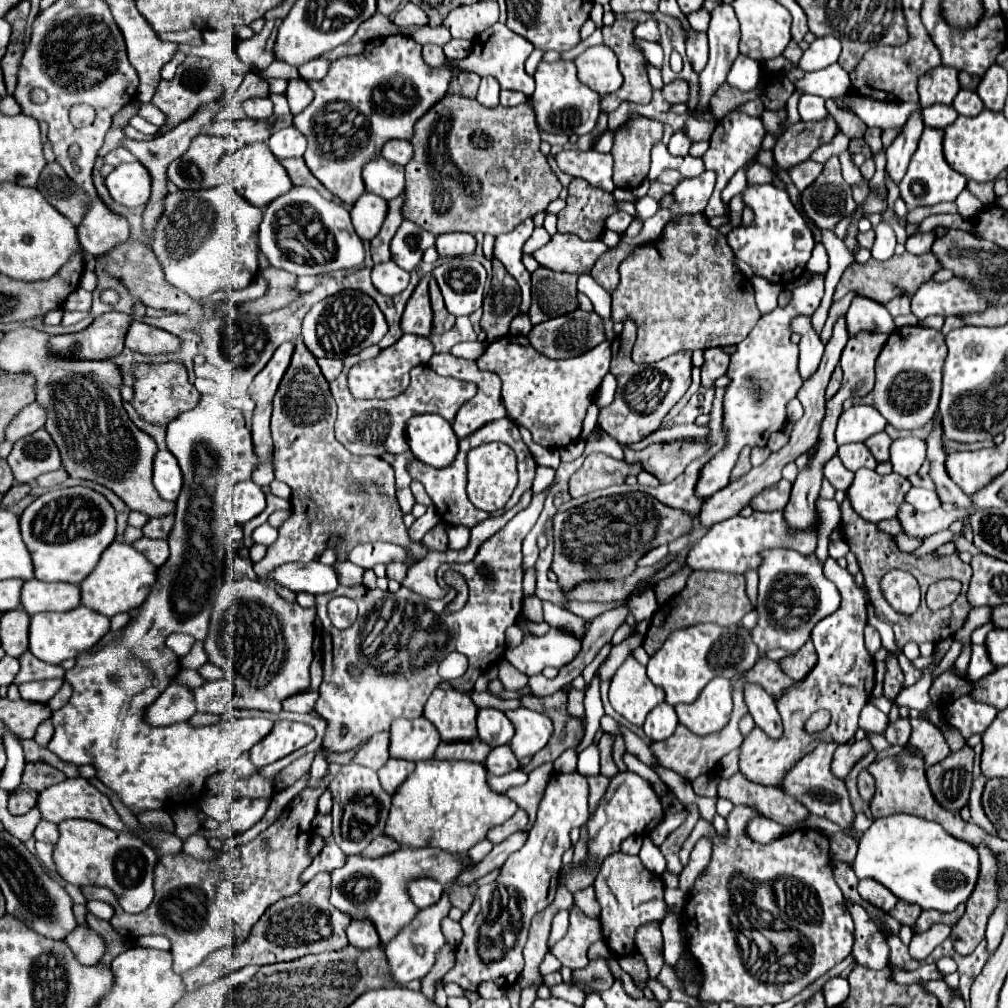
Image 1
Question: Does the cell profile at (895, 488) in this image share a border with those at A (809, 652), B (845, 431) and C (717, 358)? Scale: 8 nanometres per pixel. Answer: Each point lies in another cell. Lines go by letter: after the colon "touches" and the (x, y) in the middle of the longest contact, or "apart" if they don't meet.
A: apart
B: apart
C: apart

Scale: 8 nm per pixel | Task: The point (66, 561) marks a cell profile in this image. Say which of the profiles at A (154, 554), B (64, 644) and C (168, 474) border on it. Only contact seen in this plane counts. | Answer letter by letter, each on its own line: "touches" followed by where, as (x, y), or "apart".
A: apart
B: apart
C: apart

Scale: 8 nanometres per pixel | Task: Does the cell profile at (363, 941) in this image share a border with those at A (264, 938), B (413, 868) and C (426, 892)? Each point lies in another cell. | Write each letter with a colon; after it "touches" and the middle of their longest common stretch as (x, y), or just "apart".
A: touches (346, 932)
B: touches (373, 924)
C: apart

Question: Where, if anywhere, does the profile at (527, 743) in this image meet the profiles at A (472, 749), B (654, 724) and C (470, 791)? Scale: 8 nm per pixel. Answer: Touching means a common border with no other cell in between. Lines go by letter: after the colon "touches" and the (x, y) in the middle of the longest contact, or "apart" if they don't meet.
A: apart
B: apart
C: apart

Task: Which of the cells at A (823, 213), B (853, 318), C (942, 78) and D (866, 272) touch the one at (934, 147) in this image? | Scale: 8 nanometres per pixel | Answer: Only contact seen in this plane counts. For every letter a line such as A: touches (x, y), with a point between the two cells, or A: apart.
A: apart
B: apart
C: apart
D: apart

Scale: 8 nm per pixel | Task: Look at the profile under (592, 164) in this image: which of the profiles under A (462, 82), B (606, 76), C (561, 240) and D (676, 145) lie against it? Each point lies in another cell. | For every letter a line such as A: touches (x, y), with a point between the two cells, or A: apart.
A: apart
B: apart
C: apart
D: apart

